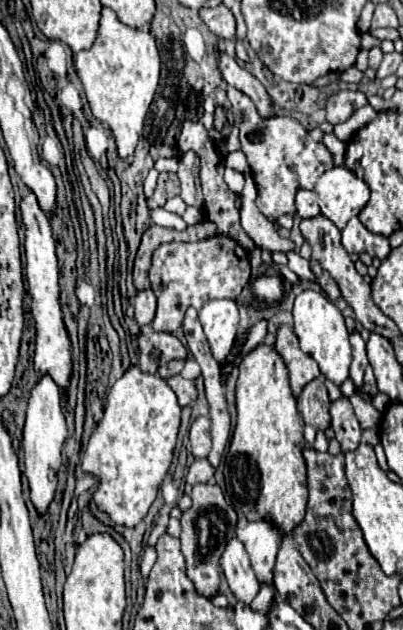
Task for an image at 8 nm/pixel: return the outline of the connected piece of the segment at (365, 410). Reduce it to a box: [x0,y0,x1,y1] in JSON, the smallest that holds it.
[351,395,381,429]

